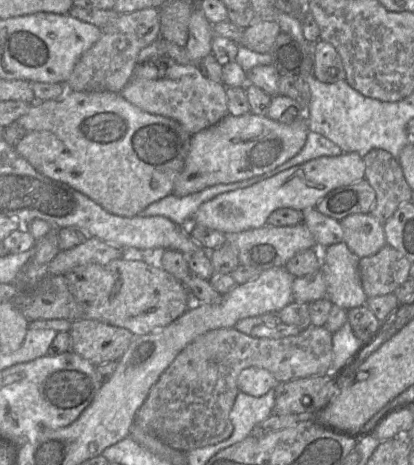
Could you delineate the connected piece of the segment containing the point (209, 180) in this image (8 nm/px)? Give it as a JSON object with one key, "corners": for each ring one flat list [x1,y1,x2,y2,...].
{"corners":[[296,78,300,92,302,118,283,124,267,116,252,113,226,115,219,123,194,134,182,172,177,177,173,194,179,197,200,192,218,184,240,182,262,175,287,162,304,147,309,130,310,89,306,80]]}

